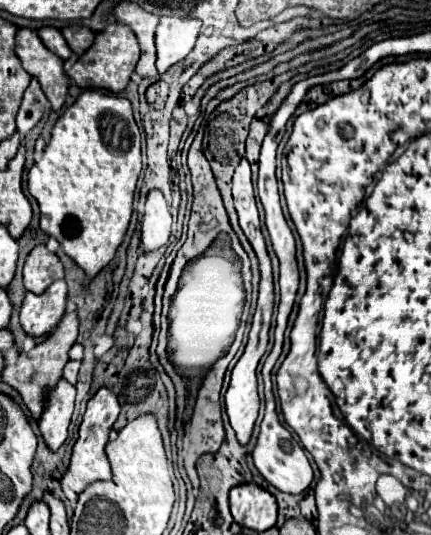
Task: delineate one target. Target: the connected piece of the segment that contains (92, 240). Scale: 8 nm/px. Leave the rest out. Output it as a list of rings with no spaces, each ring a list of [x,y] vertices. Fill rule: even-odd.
[[[94,89],[82,91],[76,103],[60,115],[42,159],[28,171],[28,191],[40,207],[40,229],[46,235],[58,239],[66,255],[70,255],[90,277],[94,277],[104,265],[110,263],[124,239],[132,215],[132,195],[140,171],[140,129],[134,121],[132,103],[126,97],[106,95]]]

